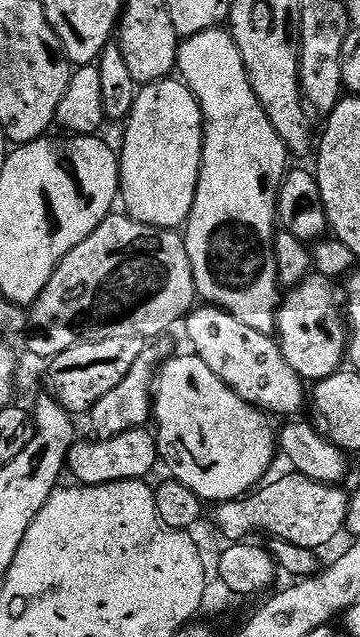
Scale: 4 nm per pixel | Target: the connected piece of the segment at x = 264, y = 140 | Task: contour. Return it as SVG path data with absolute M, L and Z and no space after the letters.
M210 28L196 36L188 36L179 45L178 75L203 107L203 157L195 191L193 210L185 225L189 262L193 266L195 291L208 305L225 310L245 322L253 330L271 334L277 328L277 305L281 285L275 257L275 234L279 214L279 187L289 171L289 153L285 142L273 130L273 122L265 114L241 62L230 31Z

